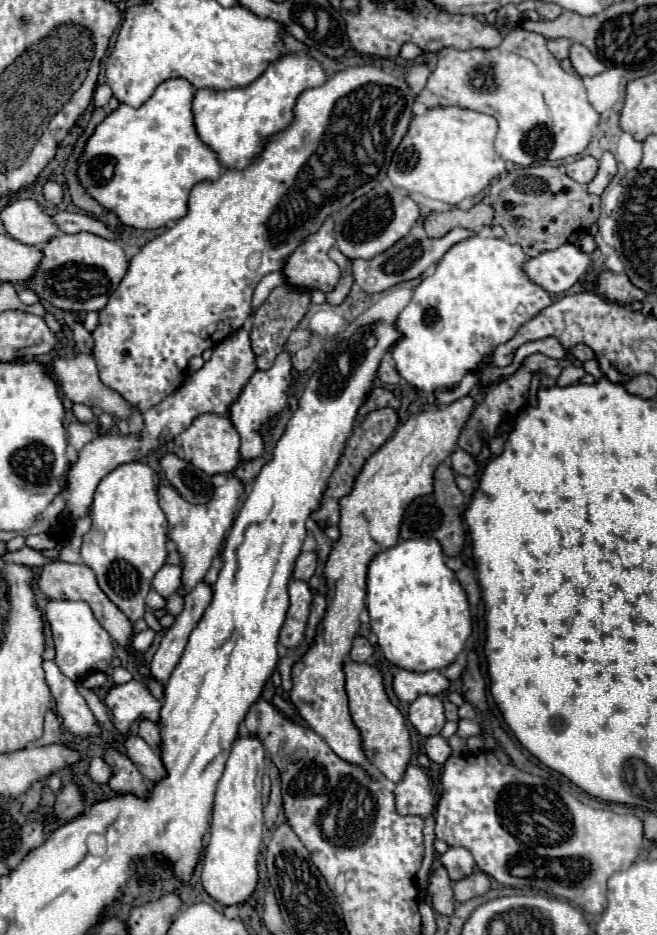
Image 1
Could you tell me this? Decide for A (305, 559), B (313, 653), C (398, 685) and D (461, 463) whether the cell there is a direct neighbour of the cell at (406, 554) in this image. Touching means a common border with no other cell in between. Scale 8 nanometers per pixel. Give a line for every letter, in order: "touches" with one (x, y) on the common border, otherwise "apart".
A: apart
B: touches (367, 569)
C: touches (417, 672)
D: apart

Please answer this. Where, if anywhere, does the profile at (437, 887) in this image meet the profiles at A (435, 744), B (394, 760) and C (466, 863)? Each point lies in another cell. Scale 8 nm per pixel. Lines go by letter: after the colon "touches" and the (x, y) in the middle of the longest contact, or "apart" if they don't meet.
A: apart
B: apart
C: touches (446, 871)

